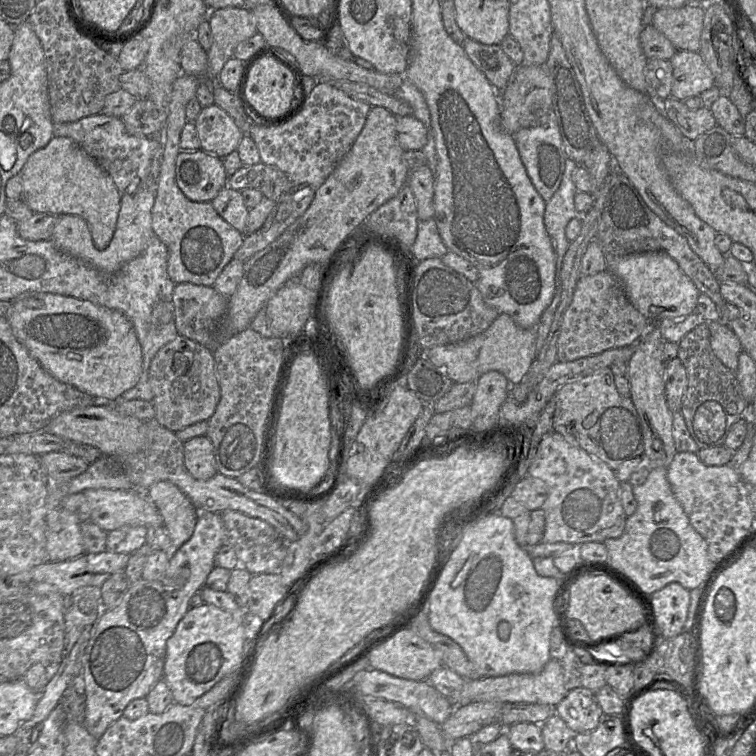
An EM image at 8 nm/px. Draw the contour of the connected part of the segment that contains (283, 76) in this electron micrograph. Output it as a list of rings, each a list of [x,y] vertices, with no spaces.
[[[267,56],[251,68],[245,85],[247,100],[263,116],[285,113],[293,96],[293,76],[288,68]]]

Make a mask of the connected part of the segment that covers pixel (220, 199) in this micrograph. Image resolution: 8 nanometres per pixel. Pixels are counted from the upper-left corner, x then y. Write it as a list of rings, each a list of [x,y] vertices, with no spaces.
[[[226,185],[217,196],[211,200],[211,204],[217,213],[232,227],[243,235],[246,235],[246,223],[249,209],[244,203],[240,191],[234,190]]]

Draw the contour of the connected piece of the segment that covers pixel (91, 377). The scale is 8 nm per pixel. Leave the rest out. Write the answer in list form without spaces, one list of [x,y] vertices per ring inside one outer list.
[[[32,292],[25,293],[12,300],[12,304],[6,314],[6,318],[10,323],[15,337],[27,348],[30,355],[36,359],[47,372],[49,372],[57,380],[91,395],[97,400],[102,400],[109,403],[116,402],[125,391],[133,388],[141,377],[143,371],[143,358],[140,342],[131,321],[118,310],[106,308],[96,305],[88,300],[82,300],[71,296]]]

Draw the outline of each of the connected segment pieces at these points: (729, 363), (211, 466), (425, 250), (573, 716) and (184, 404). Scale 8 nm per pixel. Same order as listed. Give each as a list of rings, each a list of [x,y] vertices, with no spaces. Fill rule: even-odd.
[[[721,321],[706,322],[710,332],[710,345],[716,357],[732,372],[738,367],[741,343],[728,324]]]
[[[197,436],[184,442],[184,465],[198,480],[209,480],[218,473],[214,447],[207,436]]]
[[[434,218],[418,219],[417,236],[411,249],[412,259],[418,261],[427,258],[442,257],[448,251]]]
[[[583,687],[568,691],[555,713],[575,734],[596,729],[604,714],[594,693]]]
[[[180,335],[156,353],[149,366],[149,381],[154,393],[152,399],[155,410],[154,419],[158,424],[173,432],[199,421],[208,421],[220,400],[220,386],[216,376],[213,351]]]

